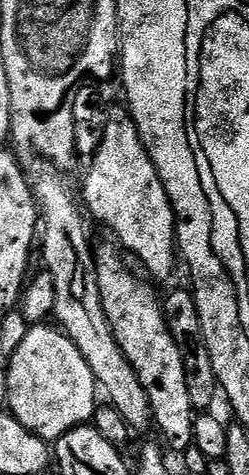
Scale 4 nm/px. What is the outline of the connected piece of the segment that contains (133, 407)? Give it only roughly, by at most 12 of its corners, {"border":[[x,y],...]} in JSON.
{"border":[[32,174],[54,318],[132,430],[153,408],[111,331],[82,210]]}

